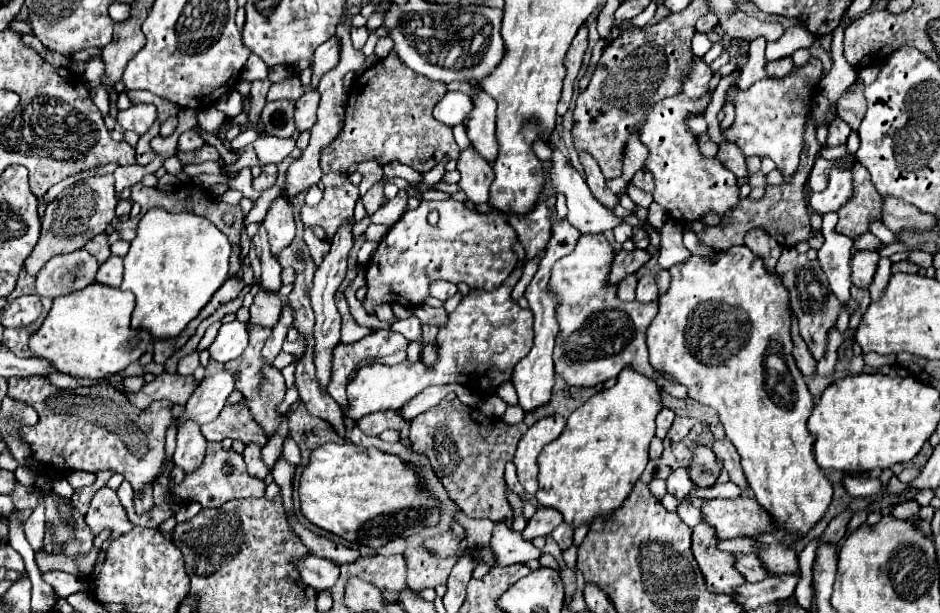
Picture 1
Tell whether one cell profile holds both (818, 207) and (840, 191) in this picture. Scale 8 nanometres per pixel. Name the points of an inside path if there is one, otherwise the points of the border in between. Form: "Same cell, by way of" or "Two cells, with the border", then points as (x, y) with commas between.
Same cell, by way of (841, 198)

